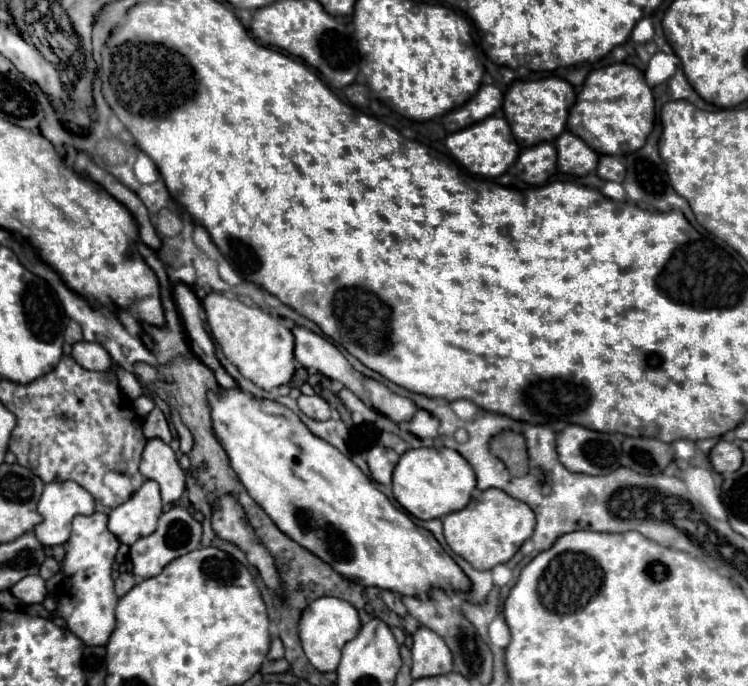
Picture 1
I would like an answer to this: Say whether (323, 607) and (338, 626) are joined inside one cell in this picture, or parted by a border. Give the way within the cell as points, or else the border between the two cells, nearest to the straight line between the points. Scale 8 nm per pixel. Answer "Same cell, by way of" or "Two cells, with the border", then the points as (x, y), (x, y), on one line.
Same cell, by way of (330, 618)

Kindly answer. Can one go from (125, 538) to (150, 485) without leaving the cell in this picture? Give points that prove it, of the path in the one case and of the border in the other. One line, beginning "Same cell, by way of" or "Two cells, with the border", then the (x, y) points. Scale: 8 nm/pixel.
Same cell, by way of (136, 527)

